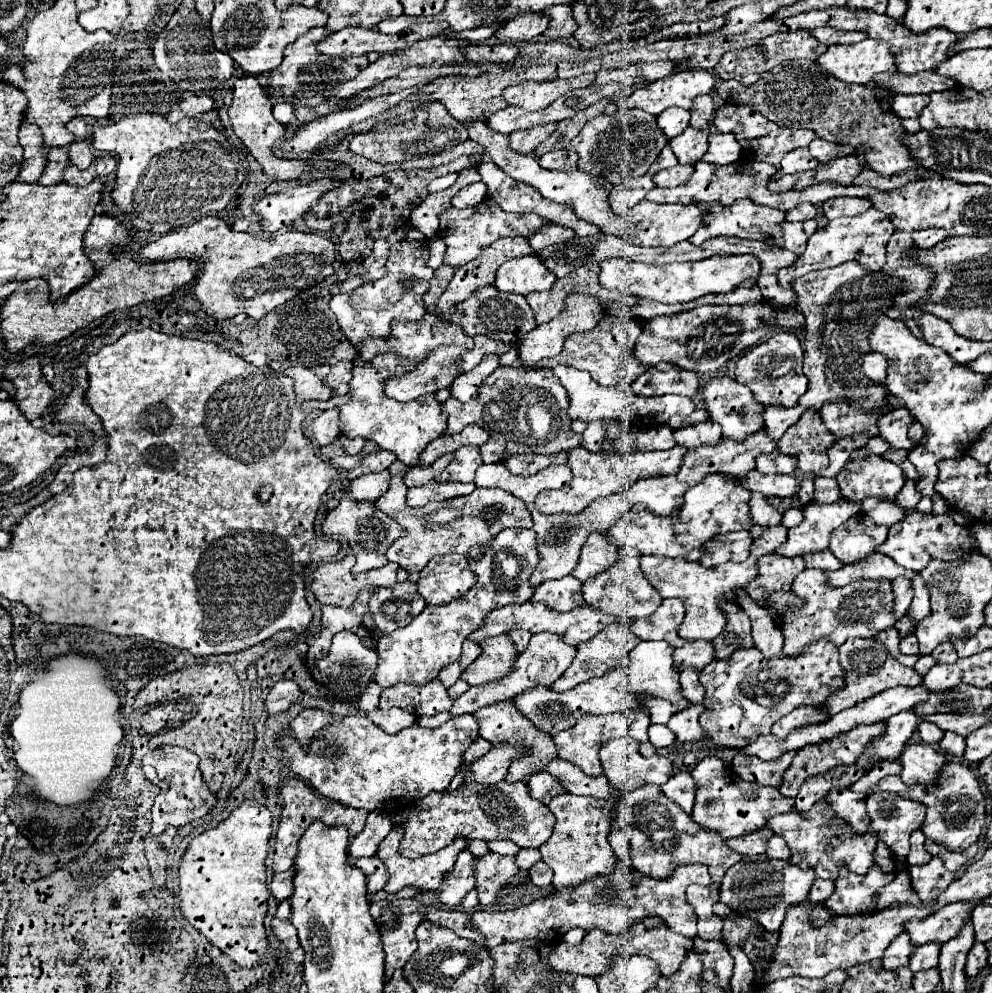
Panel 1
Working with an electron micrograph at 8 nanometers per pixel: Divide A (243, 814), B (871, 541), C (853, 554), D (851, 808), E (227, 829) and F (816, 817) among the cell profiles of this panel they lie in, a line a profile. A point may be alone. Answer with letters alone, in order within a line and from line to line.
A E
B C
D
F

